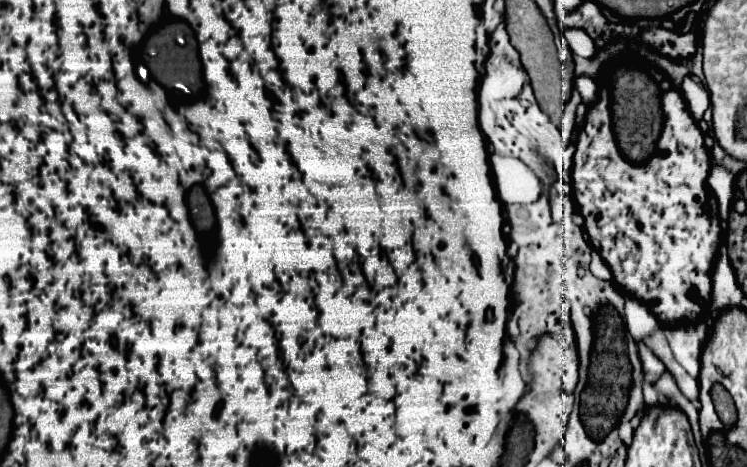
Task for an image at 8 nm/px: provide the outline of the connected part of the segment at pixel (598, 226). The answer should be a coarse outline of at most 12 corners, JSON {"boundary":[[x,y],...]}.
{"boundary":[[607,93],[573,197],[613,281],[667,325],[711,301],[719,211],[681,93],[657,159],[617,147]]}

